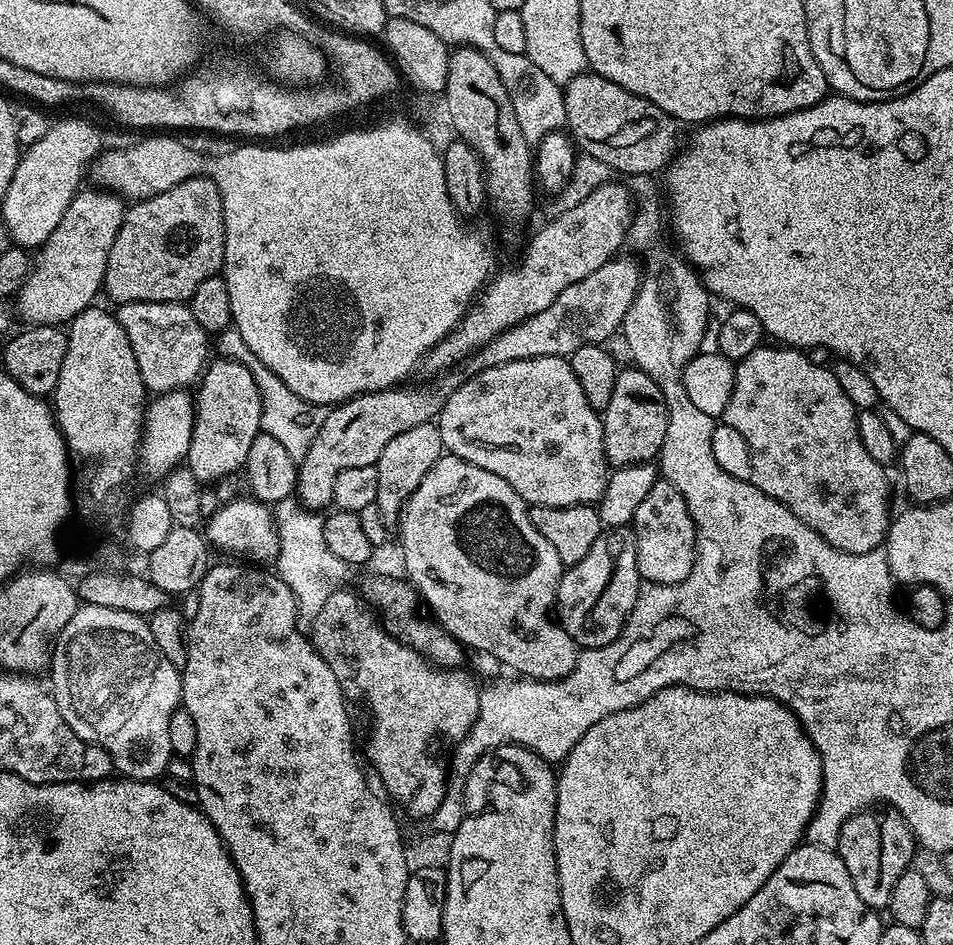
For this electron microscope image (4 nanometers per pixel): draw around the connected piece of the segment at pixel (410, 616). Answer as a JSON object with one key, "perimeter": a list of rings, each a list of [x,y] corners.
{"perimeter":[[[372,576],[364,584],[364,592],[362,596],[365,601],[378,613],[379,619],[384,625],[384,629],[397,640],[400,640],[406,646],[413,648],[415,652],[420,652],[426,657],[435,667],[447,668],[449,670],[453,668],[461,667],[465,662],[464,655],[466,655],[465,649],[455,640],[452,635],[445,632],[435,619],[427,618],[423,620],[422,617],[416,613],[416,604],[418,605],[418,593],[415,588],[407,579],[401,578],[399,580],[396,576]]]}

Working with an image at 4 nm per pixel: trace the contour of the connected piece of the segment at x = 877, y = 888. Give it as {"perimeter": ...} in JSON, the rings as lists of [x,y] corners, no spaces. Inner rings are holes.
{"perimeter":[[[869,806],[853,814],[842,826],[836,851],[850,874],[850,882],[854,882],[854,890],[858,890],[858,898],[862,898],[868,908],[884,910],[890,902],[894,882],[898,882],[911,865],[918,845],[902,814],[887,806]]]}

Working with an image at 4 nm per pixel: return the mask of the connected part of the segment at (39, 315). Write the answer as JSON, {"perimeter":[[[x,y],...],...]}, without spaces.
{"perimeter":[[[91,191],[76,193],[70,206],[66,206],[66,214],[62,214],[62,222],[54,226],[54,234],[35,253],[28,276],[14,297],[15,315],[19,319],[21,316],[25,325],[67,325],[82,310],[93,307],[92,299],[103,289],[110,246],[118,238],[126,204],[115,192]]]}

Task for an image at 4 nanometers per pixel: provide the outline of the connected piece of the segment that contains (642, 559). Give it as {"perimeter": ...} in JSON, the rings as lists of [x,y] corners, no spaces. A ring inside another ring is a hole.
{"perimeter":[[[657,479],[650,494],[639,504],[631,522],[636,536],[636,561],[641,581],[649,584],[677,584],[690,574],[696,558],[696,523],[692,521],[684,496],[669,480]]]}

